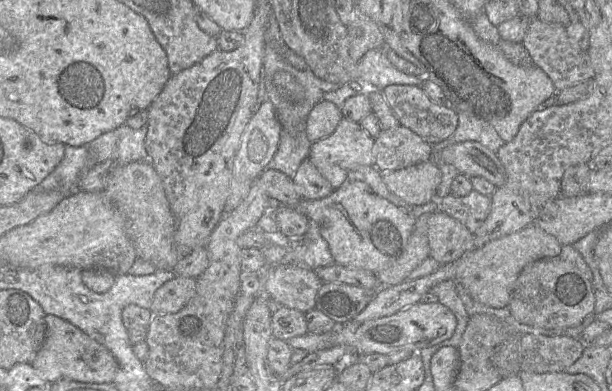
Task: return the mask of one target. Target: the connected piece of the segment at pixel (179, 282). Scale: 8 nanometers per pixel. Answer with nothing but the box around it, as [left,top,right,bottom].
[150,276,196,315]

